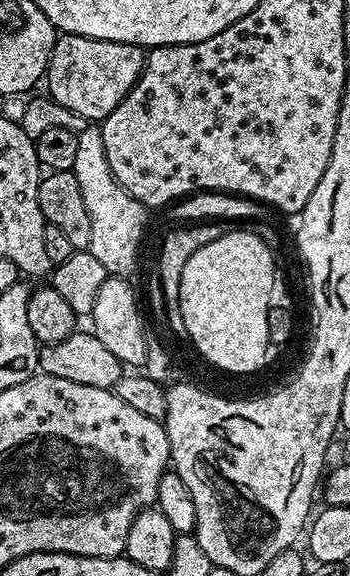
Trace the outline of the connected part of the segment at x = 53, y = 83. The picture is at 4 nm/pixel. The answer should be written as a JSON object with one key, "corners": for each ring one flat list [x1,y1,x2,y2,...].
{"corners":[[60,33,53,44,53,52,47,61,47,72,45,75,46,93,62,108,76,113,77,116,87,118,88,123,99,124,103,119,125,100,125,96,137,84,137,80,143,71,145,61,145,50,142,46,114,42,113,40,97,40,80,34]]}

